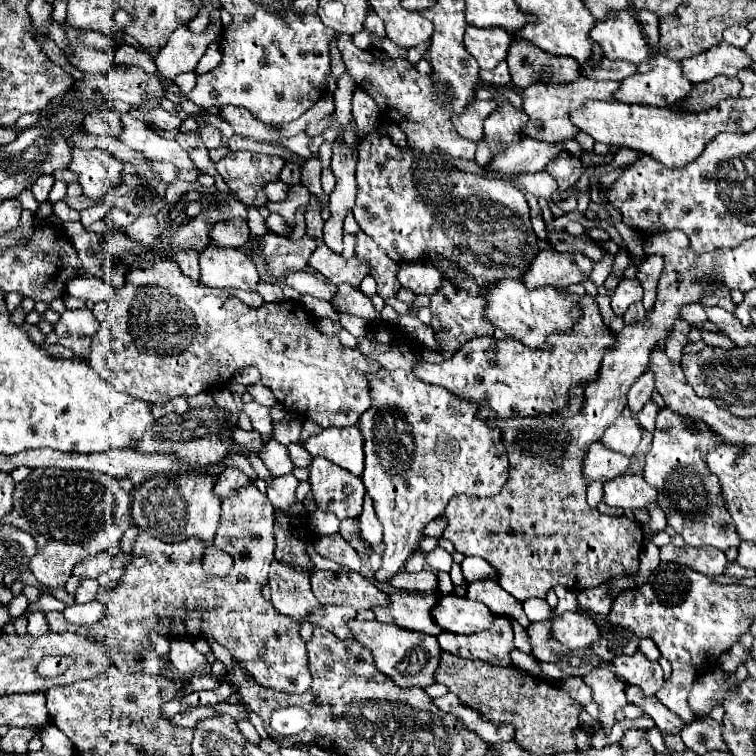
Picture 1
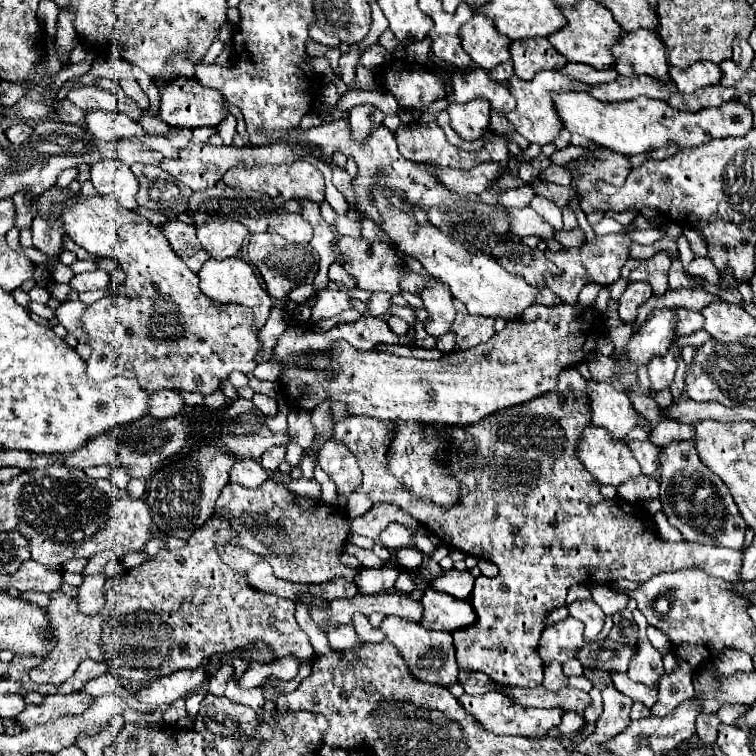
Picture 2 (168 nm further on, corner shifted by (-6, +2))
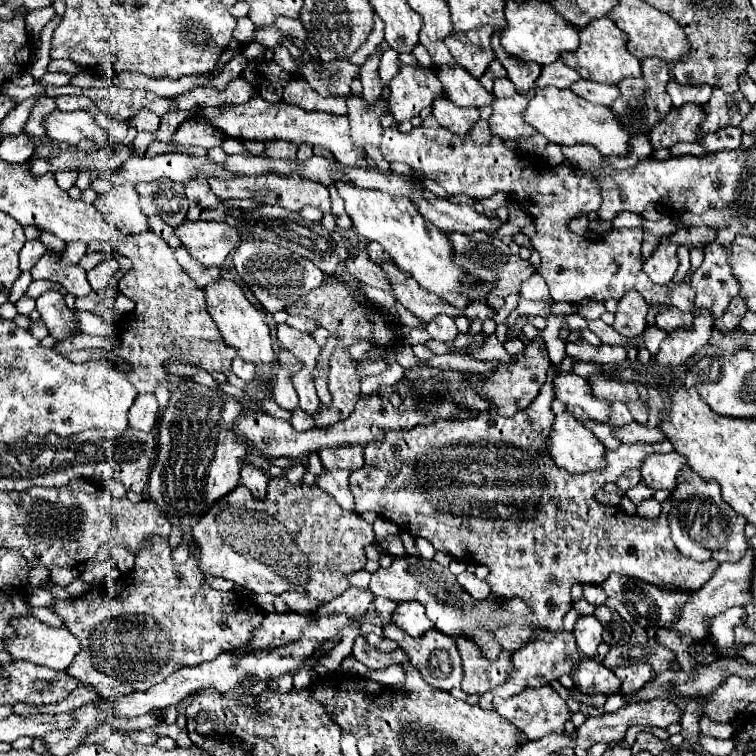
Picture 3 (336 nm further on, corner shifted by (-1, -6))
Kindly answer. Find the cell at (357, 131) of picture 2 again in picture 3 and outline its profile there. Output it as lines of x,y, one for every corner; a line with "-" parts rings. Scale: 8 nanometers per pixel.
377,46
377,50
365,60
365,64
361,66
361,84
363,84
363,96
367,98
367,102
377,100
377,96
381,94
381,80
379,80
379,62
381,62
381,50

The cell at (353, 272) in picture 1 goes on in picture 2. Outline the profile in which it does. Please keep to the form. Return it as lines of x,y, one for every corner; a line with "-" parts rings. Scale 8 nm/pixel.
338,236
336,240
336,250
346,256
348,260
344,262
344,270
352,276
352,280
356,282
358,288
364,290
386,290
390,294
398,294
400,292
400,272
398,266
402,266
402,260
390,250
390,246
382,244
382,242
374,242
374,240
364,240
364,238
352,238
352,236

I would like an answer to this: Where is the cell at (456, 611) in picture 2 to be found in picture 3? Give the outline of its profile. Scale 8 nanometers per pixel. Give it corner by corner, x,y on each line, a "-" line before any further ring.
415,600
397,604
397,608
395,608
391,618
409,636
421,636
429,628
433,628
433,622
425,614
425,606
421,602
415,602

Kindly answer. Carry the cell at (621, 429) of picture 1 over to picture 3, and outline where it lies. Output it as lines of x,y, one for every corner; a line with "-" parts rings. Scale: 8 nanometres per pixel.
561,372
553,378
555,398
567,406
583,408
593,420
603,422
609,416
609,402
597,400
585,378
571,372

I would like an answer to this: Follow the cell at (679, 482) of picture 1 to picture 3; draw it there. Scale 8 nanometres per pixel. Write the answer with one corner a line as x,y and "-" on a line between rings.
689,466
681,472
681,484
671,492
673,508
669,512
671,538
677,550
693,560
717,560
717,562
737,562
747,552
745,524
747,520
737,514
723,498
717,482
701,480

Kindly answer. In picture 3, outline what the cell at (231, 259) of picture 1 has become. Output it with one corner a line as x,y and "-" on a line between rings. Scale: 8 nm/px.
223,278
217,284
205,288
205,294
207,294
207,312
211,314
213,322
217,324
225,344
237,348
237,356
241,360
253,362
257,366
255,378
269,380
271,378
271,368
277,364
277,356
273,352
269,326
265,324
263,314
247,300
243,288
237,282
233,282
233,280
225,280

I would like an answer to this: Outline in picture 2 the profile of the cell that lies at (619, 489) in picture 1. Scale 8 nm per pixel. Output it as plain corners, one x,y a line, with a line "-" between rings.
588,426
578,444
578,456
586,470
600,482
600,486
618,488
626,480
642,474
634,456
620,440
610,440
608,432
598,426

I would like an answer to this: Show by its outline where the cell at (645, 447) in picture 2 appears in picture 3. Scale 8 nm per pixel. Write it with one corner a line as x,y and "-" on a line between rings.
677,452
669,454
651,454
643,460
641,476
643,482
651,490
675,490
677,488
677,472
681,472
687,466
685,456

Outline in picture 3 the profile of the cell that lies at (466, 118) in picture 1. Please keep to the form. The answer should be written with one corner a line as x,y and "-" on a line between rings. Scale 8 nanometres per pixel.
443,94
433,100
433,116
439,124
449,128
451,132
469,132
469,128
479,120
477,108
459,108
451,100
447,100

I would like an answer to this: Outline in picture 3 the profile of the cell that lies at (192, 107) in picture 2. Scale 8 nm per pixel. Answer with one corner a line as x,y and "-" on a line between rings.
261,96
251,98
247,104
239,104
231,108
215,108
215,106
203,106
201,114
205,120
215,124
215,128
221,128
223,132
229,132
233,138
243,138
243,140
289,140
295,144
307,142
311,146
321,146
327,148
337,162
345,164
347,168
365,168
369,170
369,164
365,162
365,152
359,150
357,144
351,142
349,138
349,122
345,116
335,116
335,114
325,114
325,112
307,112
299,106
291,106
285,102
275,102
269,104

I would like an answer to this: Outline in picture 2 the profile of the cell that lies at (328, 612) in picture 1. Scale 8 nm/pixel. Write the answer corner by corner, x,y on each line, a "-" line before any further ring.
354,614
354,616
352,616
352,626
354,626
356,634
366,643
378,643
386,640
386,638
382,636
382,632
368,622
368,618
366,618
364,614

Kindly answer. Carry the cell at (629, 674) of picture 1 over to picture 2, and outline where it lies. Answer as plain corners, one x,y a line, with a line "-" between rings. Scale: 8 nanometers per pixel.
638,609
633,611
638,625
638,650
628,664
628,676
634,682
642,682
646,686
658,686
660,678
666,674
662,664
662,654
650,644
646,637
648,622

